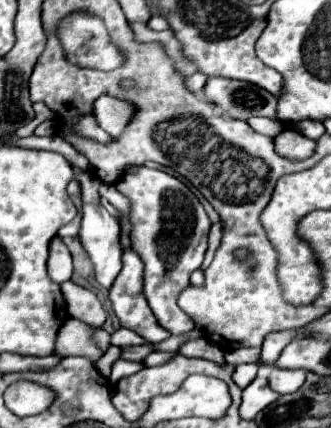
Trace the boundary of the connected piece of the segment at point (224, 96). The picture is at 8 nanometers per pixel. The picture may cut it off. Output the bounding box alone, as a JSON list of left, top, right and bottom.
[203,78,277,120]

